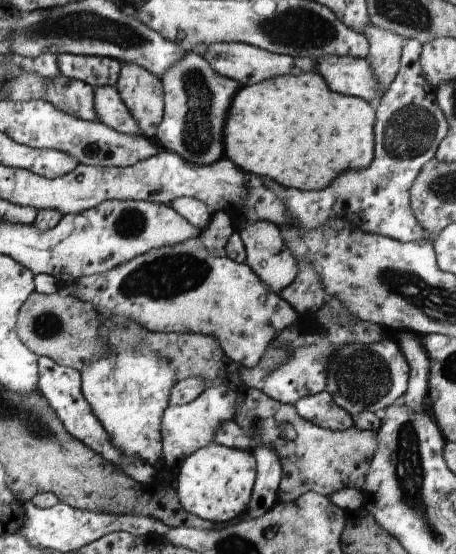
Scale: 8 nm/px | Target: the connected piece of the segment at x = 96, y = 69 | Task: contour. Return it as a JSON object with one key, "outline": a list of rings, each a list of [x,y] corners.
{"outline":[[[58,54],[61,74],[70,79],[79,79],[92,87],[116,87],[121,62],[111,57],[91,55]]]}

